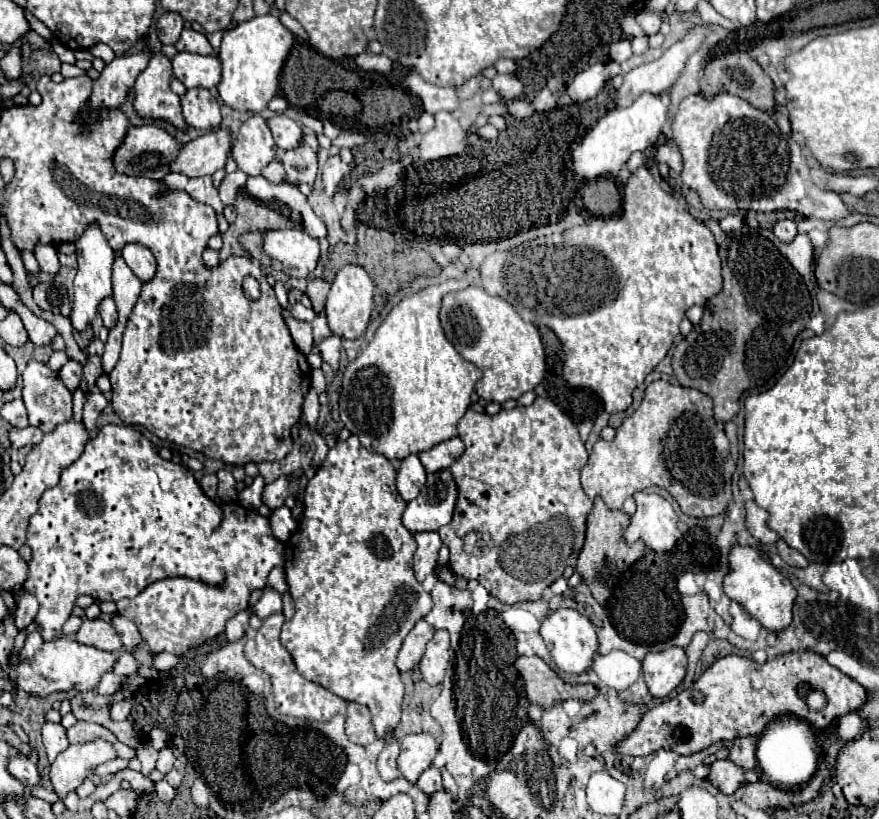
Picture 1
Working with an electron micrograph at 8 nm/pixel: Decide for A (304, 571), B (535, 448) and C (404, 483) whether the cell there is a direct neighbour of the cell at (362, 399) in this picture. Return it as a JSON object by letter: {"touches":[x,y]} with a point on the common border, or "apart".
{"A":{"touches":[370,449]},"B":{"touches":[459,420]},"C":{"touches":[408,455]}}

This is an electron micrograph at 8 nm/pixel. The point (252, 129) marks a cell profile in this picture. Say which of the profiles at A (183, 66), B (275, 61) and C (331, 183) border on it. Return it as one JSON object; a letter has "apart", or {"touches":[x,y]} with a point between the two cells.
{"A":"apart","B":{"touches":[256,112]},"C":"apart"}

